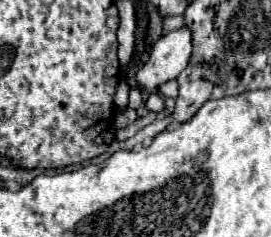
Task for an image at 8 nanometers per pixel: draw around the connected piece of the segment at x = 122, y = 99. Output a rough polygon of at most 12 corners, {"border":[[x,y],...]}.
{"border":[[121,78],[115,90],[115,106],[127,108],[129,86]]}

